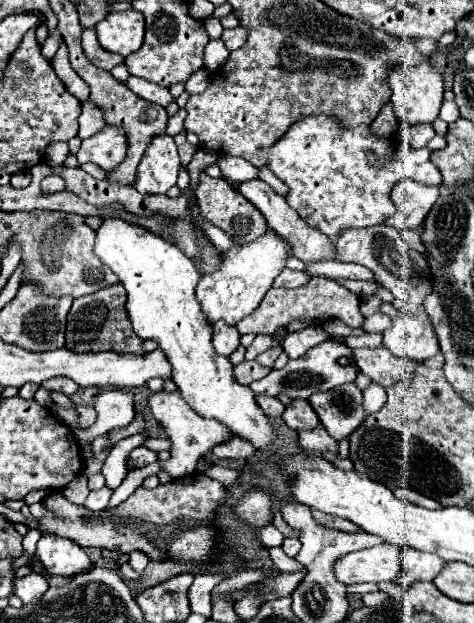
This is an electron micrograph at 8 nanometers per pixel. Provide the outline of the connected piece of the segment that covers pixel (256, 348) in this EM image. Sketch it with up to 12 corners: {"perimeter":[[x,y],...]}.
{"perimeter":[[258,334],[246,350],[246,360],[254,360],[258,354],[282,342],[272,334]]}

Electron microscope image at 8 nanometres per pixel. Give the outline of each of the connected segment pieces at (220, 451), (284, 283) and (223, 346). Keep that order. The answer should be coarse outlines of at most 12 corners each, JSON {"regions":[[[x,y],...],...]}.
{"regions":[[[234,438],[214,448],[218,458],[248,460],[256,454],[252,444]],[[284,268],[274,288],[298,288],[308,282],[304,272]],[[224,322],[212,326],[214,350],[230,356],[238,344],[240,334]]]}

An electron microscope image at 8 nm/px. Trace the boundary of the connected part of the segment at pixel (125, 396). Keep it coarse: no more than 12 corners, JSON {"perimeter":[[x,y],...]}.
{"perimeter":[[106,390],[94,400],[98,420],[76,432],[86,446],[96,434],[134,418],[134,396]]}

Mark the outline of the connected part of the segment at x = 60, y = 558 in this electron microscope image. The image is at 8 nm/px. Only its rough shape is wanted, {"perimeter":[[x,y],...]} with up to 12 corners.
{"perimeter":[[42,536],[36,556],[48,574],[70,576],[90,566],[72,540]]}

